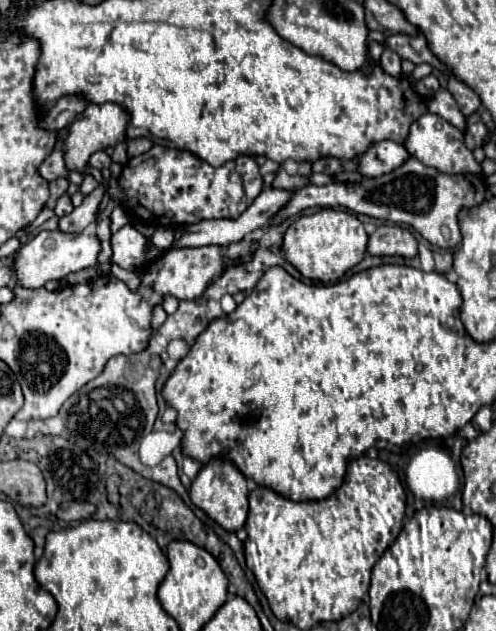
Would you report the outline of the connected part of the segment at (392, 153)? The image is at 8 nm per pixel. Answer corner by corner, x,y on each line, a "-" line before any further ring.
378,141
372,143
370,149
360,157
356,171
364,177
380,177
400,167
400,163
404,163
404,159
408,157
410,155
404,149
404,145
394,141

